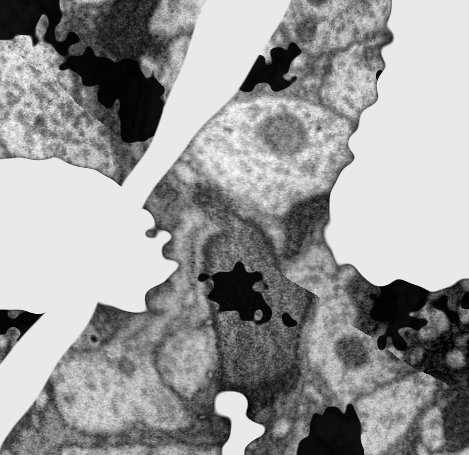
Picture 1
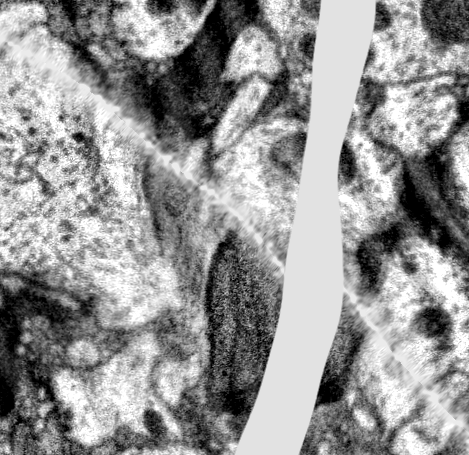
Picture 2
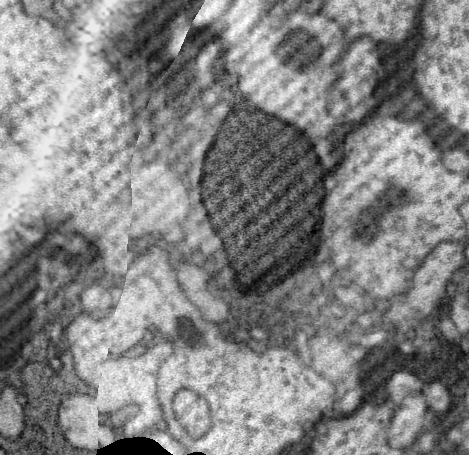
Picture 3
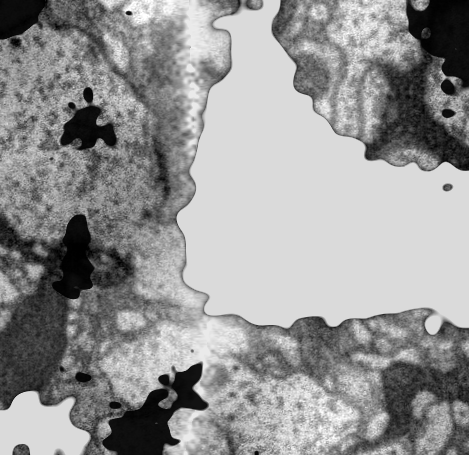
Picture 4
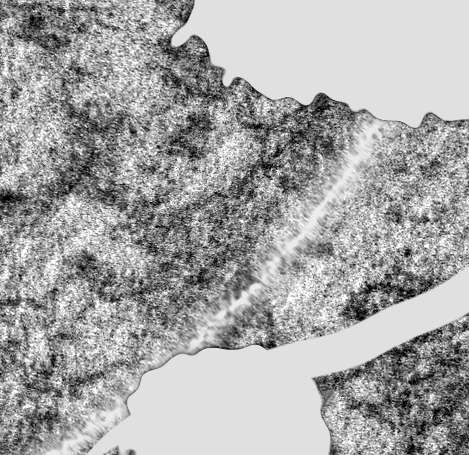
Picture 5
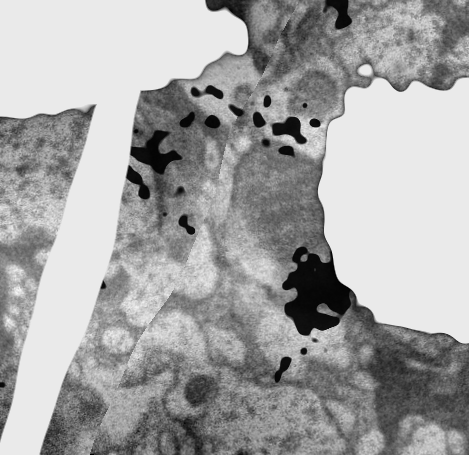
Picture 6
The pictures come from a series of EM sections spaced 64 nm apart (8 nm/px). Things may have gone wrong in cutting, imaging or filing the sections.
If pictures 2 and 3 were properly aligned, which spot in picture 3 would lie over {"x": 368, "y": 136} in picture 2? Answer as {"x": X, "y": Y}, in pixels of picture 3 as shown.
{"x": 336, "y": 22}

